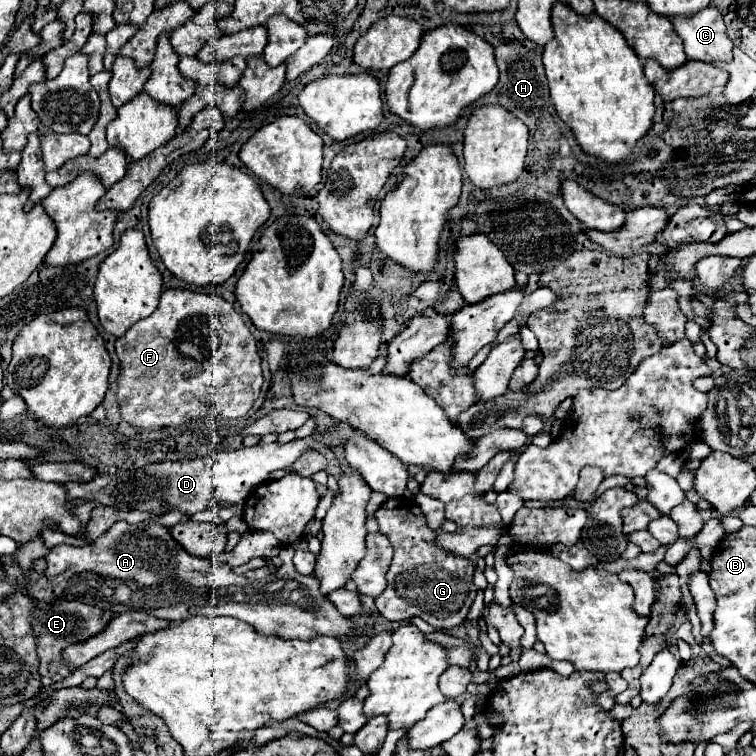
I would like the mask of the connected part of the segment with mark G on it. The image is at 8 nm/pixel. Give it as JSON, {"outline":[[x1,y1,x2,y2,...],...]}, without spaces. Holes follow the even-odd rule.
{"outline":[[408,497,386,499,376,511,380,531,388,535,394,547,394,559,386,573,386,591,374,599,376,609,388,621,406,623,412,617,428,621,436,629,450,629,462,625,468,617,470,605,476,597,476,587,472,583,474,563,460,555,450,555,434,543,434,531,428,527,418,503],[394,589,408,589,408,595,394,593]]}

